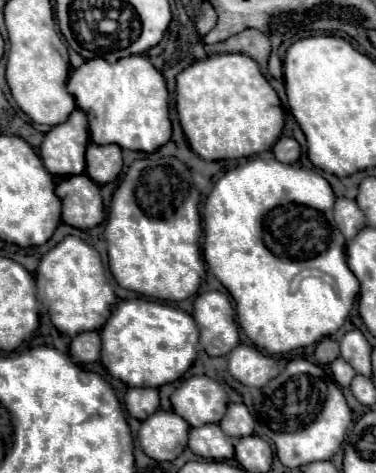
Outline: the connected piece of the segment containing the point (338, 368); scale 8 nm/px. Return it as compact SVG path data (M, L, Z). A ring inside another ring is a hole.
M338 357L338 359L330 365L330 371L332 371L336 383L342 385L342 387L350 387L352 377L356 375L356 371L354 371L354 369L352 369L352 367L342 359L342 357Z

